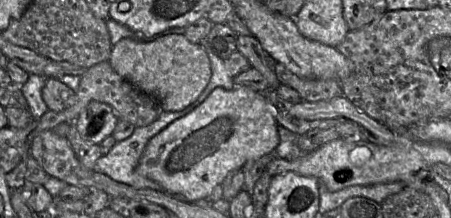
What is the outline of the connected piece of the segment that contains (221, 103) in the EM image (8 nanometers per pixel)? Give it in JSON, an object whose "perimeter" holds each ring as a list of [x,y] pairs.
{"perimeter":[[[216,87],[193,111],[173,121],[149,140],[137,173],[157,182],[166,193],[182,195],[190,200],[207,199],[229,172],[273,153],[278,144],[278,123],[261,92],[248,87],[235,87],[233,90]]]}

